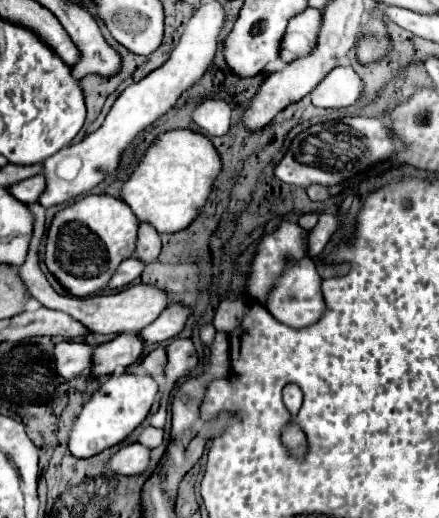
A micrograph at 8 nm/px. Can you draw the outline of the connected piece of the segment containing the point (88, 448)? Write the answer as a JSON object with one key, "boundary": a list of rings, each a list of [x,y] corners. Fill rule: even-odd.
{"boundary":[[[120,374],[120,376],[110,376],[102,382],[100,390],[84,404],[80,416],[76,418],[70,438],[68,438],[68,448],[72,456],[76,458],[92,458],[106,448],[112,448],[126,440],[128,434],[132,434],[148,416],[154,398],[158,394],[158,384],[150,374],[138,376],[138,374]]]}

